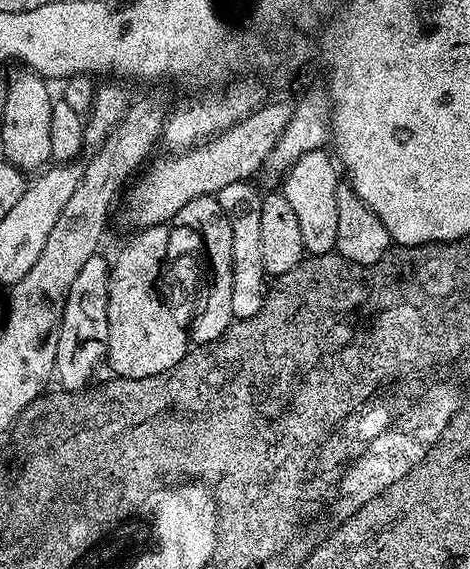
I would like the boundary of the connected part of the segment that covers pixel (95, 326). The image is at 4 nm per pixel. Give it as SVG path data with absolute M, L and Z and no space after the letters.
M98 253L82 265L66 305L62 309L62 321L58 333L58 353L56 354L55 382L60 382L65 392L79 393L93 382L92 374L105 362L108 353L108 286L110 285L109 260Z

